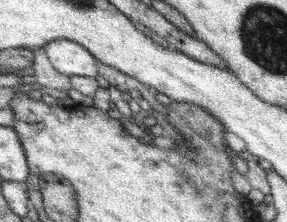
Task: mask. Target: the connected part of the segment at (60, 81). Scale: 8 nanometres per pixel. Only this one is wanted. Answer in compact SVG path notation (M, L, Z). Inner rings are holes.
M36 48L35 62L31 66L34 69L34 86L58 90L68 95L72 89L70 76L60 73L50 61L44 48Z

